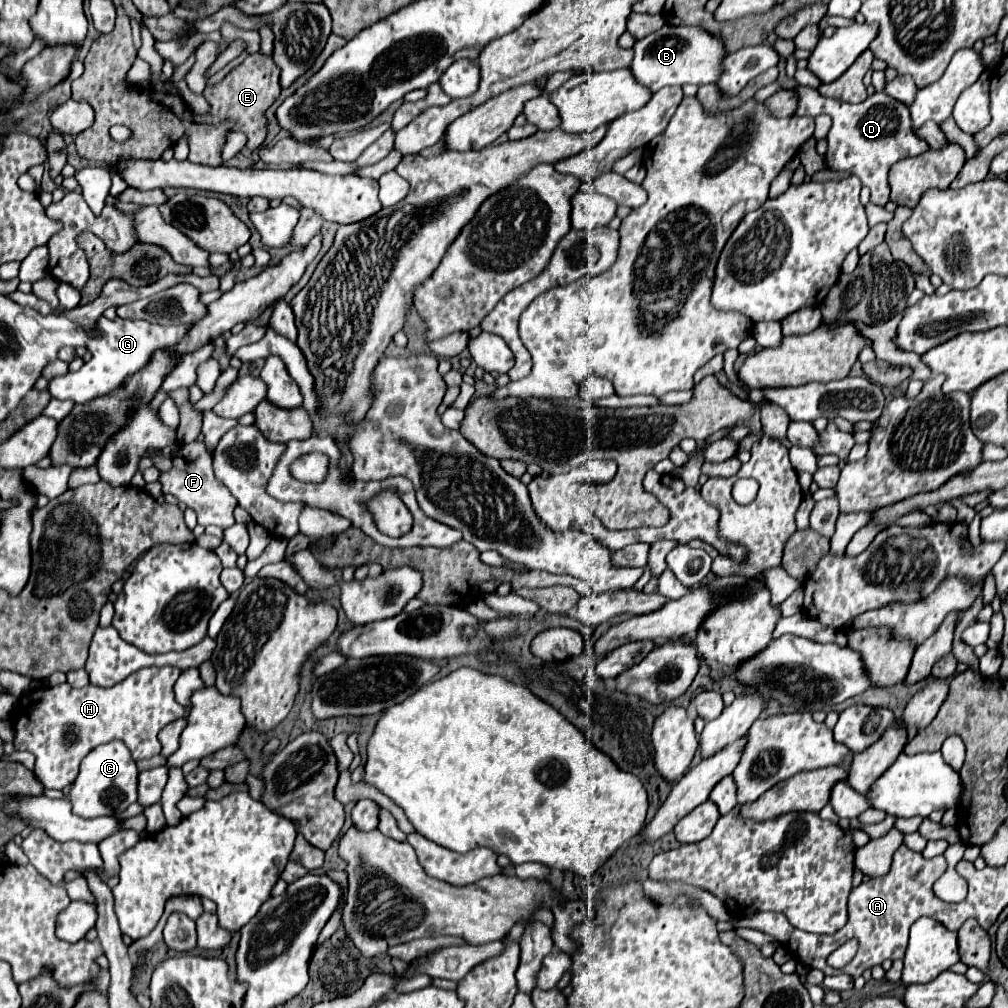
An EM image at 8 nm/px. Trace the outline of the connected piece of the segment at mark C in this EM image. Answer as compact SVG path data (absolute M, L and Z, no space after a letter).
M118 739L102 743L90 751L80 767L80 775L76 777L72 791L70 791L70 803L76 811L76 815L84 817L102 817L102 815L118 815L126 811L136 799L136 785L138 785L138 769L136 761L132 759L128 747L120 743Z

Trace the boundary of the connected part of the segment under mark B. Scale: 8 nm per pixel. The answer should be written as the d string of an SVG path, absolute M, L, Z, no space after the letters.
M664 25L654 35L648 35L634 43L632 47L634 59L632 59L632 75L634 79L648 87L652 93L666 85L708 85L714 83L720 75L720 63L726 55L722 43L714 39L708 31L702 27L670 27Z

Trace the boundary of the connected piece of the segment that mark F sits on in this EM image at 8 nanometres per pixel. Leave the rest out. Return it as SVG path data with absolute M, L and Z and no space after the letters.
M198 441L184 443L178 449L178 453L174 455L174 467L168 473L160 475L160 483L162 483L164 493L176 495L178 501L182 501L186 507L196 511L200 525L204 525L204 527L218 525L222 529L228 529L234 525L232 511L236 507L236 499L234 499L234 495L230 495L230 489L214 477L212 453L206 451L204 443L198 443Z

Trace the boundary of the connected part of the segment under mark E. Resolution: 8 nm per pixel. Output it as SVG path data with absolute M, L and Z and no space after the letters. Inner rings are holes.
M118 17L116 25L110 33L100 35L86 59L84 73L72 81L72 99L86 101L96 111L96 121L92 127L84 129L76 135L76 149L84 159L116 165L120 161L130 159L158 159L164 149L172 147L182 135L190 137L190 155L192 163L204 165L222 165L222 147L226 143L228 131L242 131L248 137L246 147L256 149L262 145L266 137L266 119L264 111L276 101L280 95L280 67L262 53L252 53L246 57L242 65L232 69L222 81L214 86L207 86L204 97L210 101L210 115L194 115L186 109L180 97L166 93L146 93L136 87L126 85L126 73L136 59L136 47L130 35L128 17ZM112 125L126 125L132 129L132 139L126 143L112 141L108 129Z

